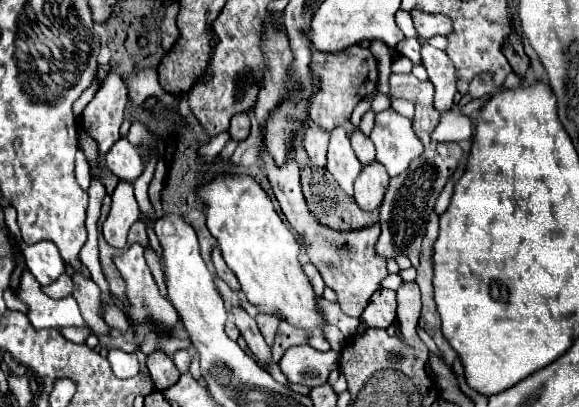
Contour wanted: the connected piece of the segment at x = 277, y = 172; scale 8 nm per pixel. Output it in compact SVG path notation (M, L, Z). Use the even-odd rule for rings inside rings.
M290 142L290 148L286 152L286 162L276 164L268 148L264 146L262 150L262 162L264 162L264 172L270 180L272 192L276 200L280 202L280 208L290 222L292 230L298 234L302 246L306 248L306 254L310 262L318 268L322 274L326 286L330 286L338 294L338 304L346 316L360 316L364 308L368 306L372 294L380 288L380 280L388 276L386 270L386 260L376 254L374 246L380 238L380 222L366 226L366 228L356 228L356 230L334 230L326 224L322 224L318 218L312 216L306 198L302 194L302 184L300 184L300 166L296 160L294 146Z

